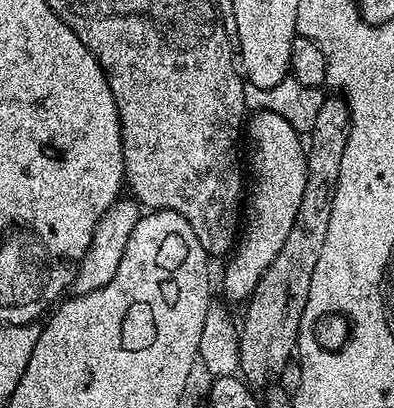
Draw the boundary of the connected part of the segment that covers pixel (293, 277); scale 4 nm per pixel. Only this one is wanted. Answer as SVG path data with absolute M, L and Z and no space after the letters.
M340 96L326 97L315 119L315 128L307 135L307 184L303 184L303 200L299 200L295 224L291 224L291 233L283 248L279 248L279 256L275 256L271 266L263 272L255 292L244 307L245 319L239 322L239 374L251 388L264 388L270 385L271 380L280 379L277 377L284 372L289 354L291 358L297 349L297 329L305 314L307 292L311 292L311 272L315 272L319 252L323 252L323 240L327 240L333 193L339 180L339 163L343 160L343 148L347 148L348 135L349 105Z

